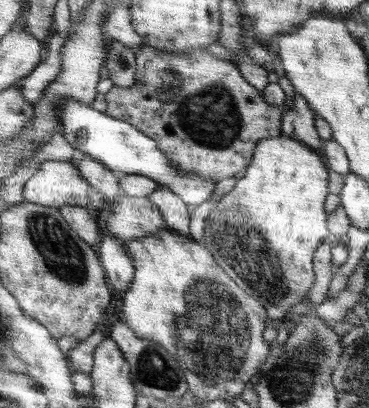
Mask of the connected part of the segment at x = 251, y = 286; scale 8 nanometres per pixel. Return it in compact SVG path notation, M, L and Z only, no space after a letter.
M281 135L257 142L245 170L244 177L237 180L231 191L220 194L221 200L205 223L201 243L247 295L259 300L267 319L278 320L285 318L293 305L307 298L316 278L312 262L315 250L325 239L330 239L324 208L329 187L327 166L323 164L323 156L311 146Z

